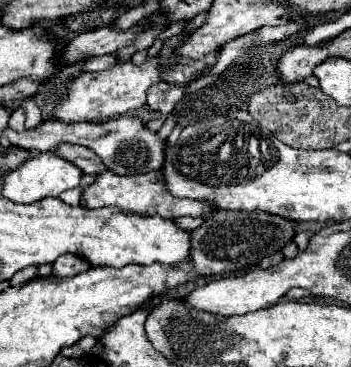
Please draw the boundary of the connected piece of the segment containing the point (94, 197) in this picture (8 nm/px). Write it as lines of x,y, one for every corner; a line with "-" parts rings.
103,172
89,184
81,194
85,208
101,208
101,206
117,206
123,212
131,214
157,214
161,218
179,218
179,216
207,216
211,206
199,200
189,198
175,198
165,190
163,176
159,172
147,172
141,176
117,176
113,172

